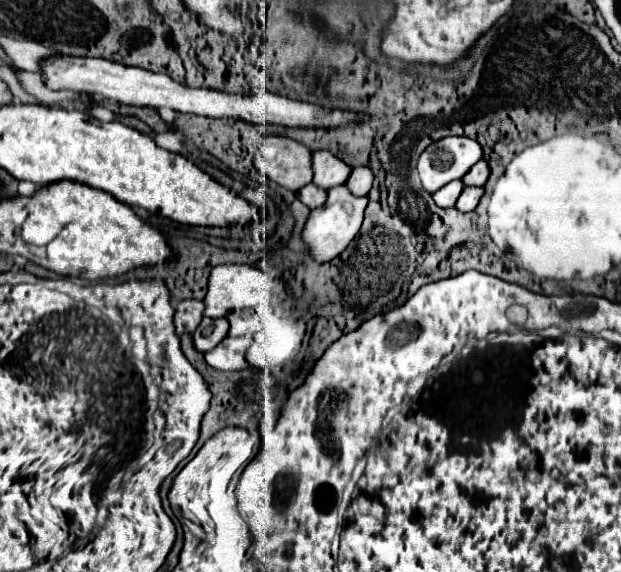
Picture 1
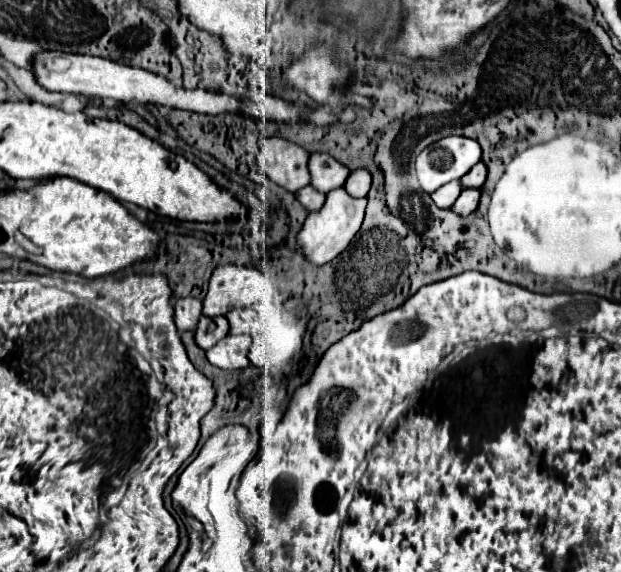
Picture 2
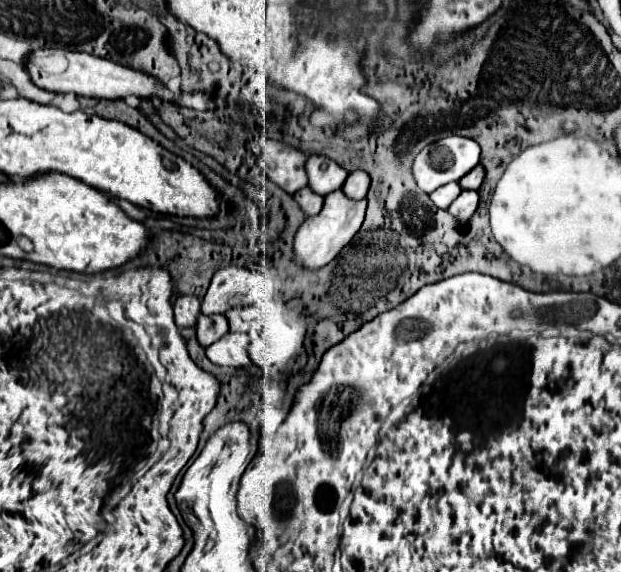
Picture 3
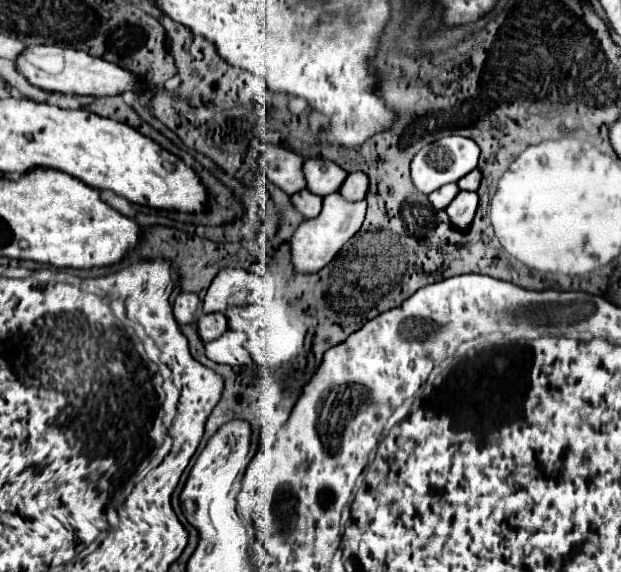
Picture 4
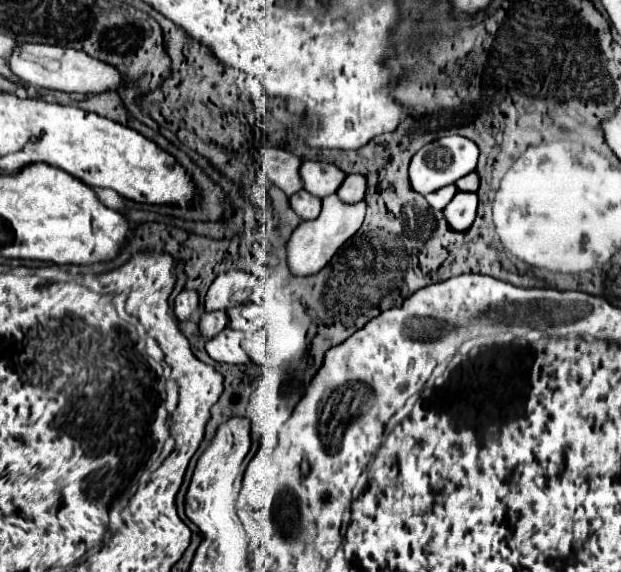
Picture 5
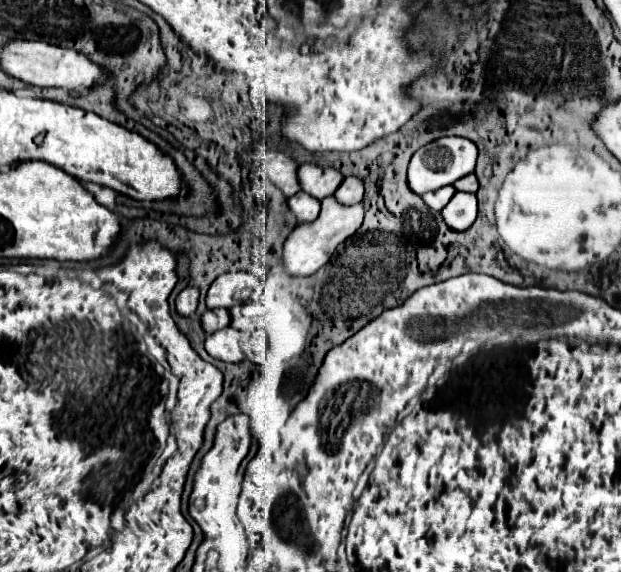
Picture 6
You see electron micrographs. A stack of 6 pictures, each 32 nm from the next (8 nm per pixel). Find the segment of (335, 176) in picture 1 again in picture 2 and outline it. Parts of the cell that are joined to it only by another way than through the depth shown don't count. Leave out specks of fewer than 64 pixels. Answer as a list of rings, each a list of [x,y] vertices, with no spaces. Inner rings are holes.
[[[316,152],[310,156],[310,174],[312,174],[312,186],[324,194],[328,194],[332,188],[340,188],[350,170],[344,168],[336,158],[328,156],[326,152]]]

